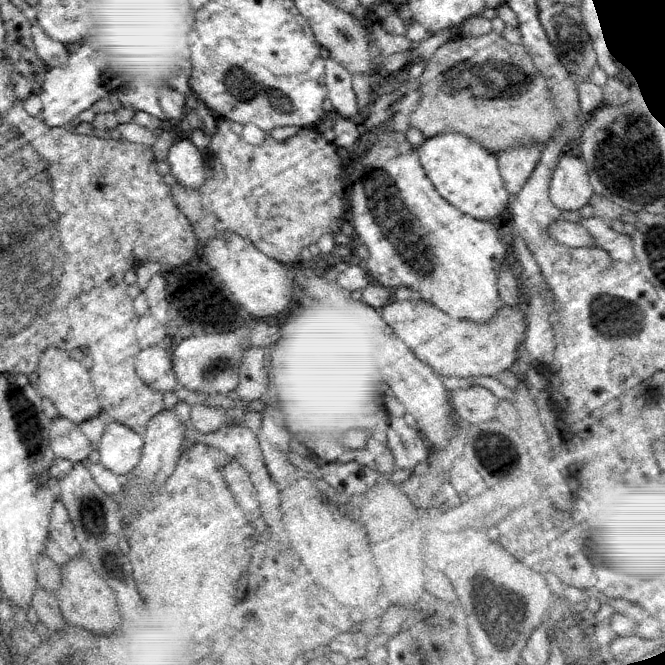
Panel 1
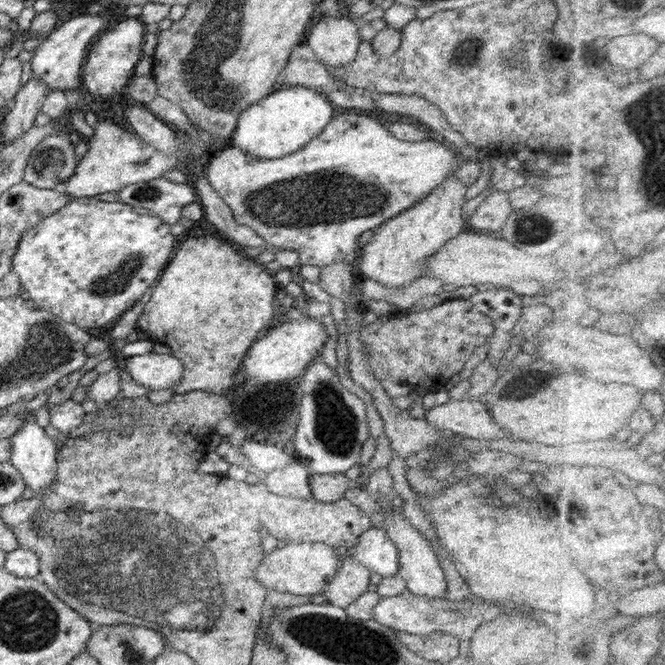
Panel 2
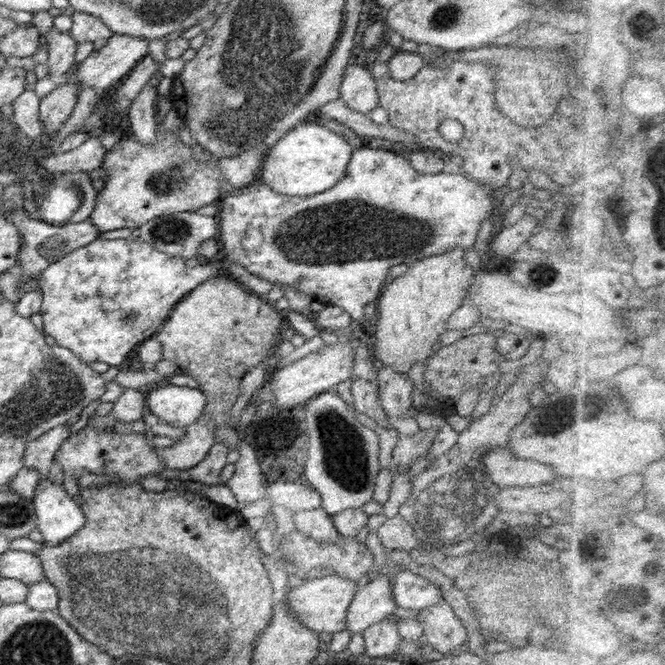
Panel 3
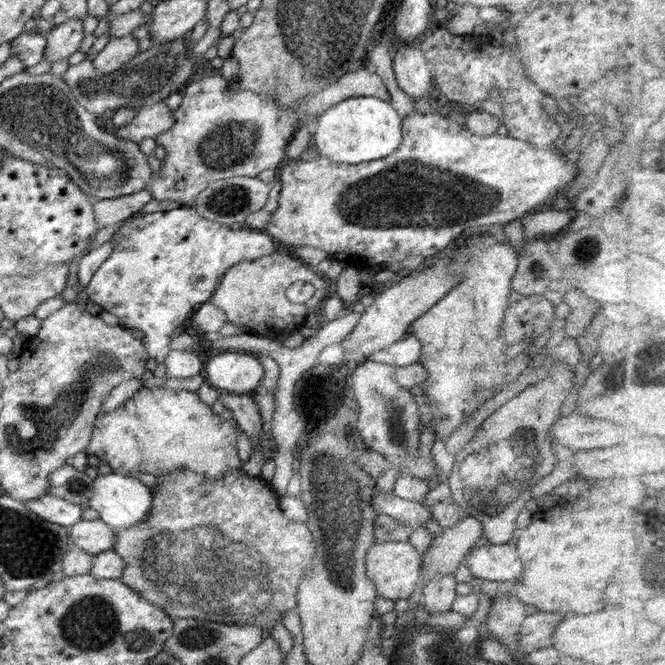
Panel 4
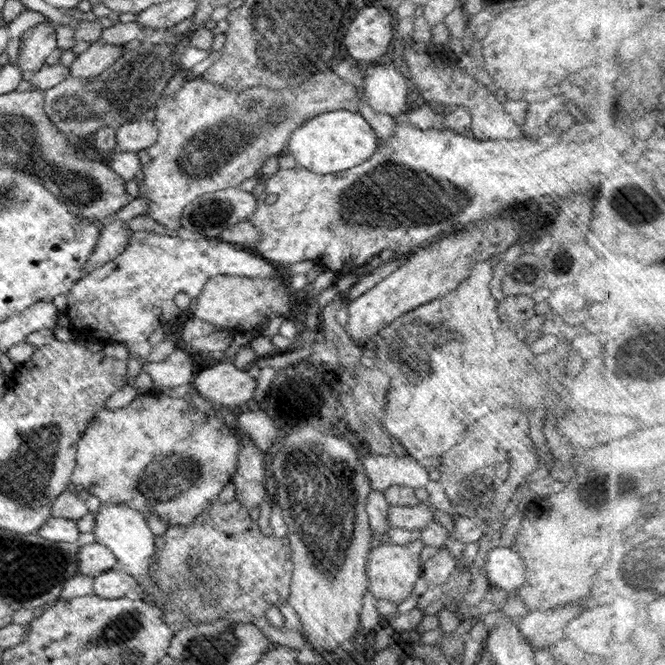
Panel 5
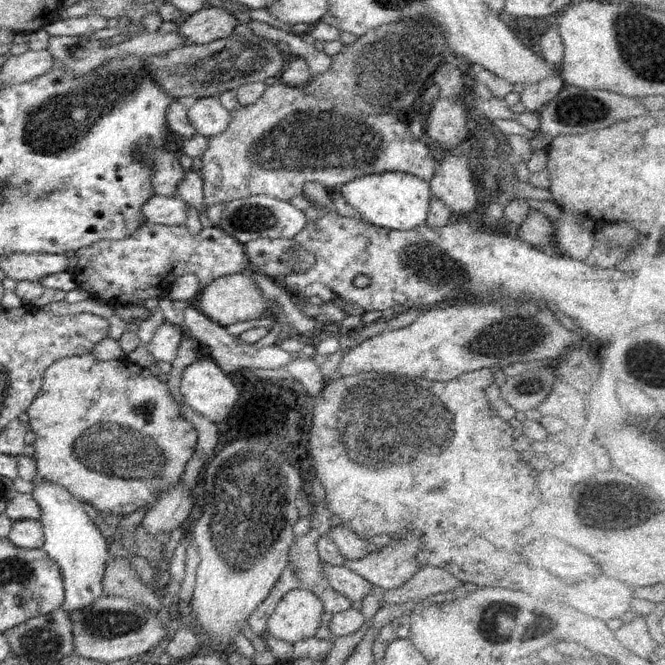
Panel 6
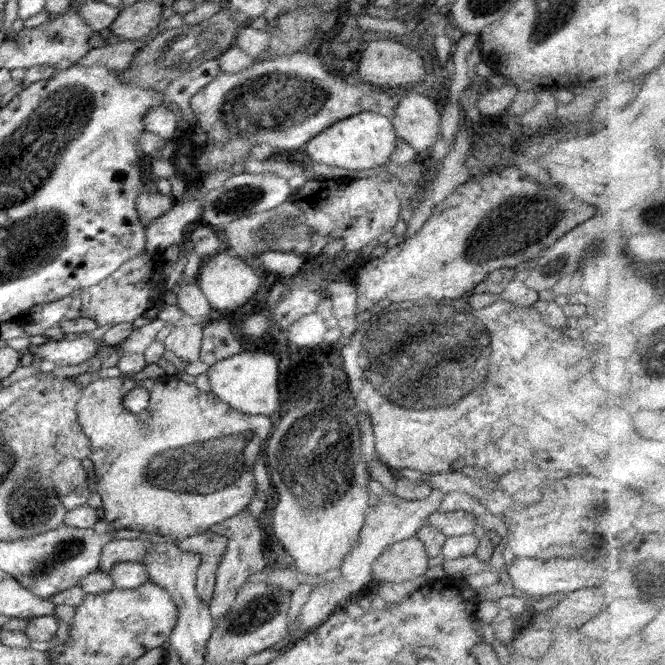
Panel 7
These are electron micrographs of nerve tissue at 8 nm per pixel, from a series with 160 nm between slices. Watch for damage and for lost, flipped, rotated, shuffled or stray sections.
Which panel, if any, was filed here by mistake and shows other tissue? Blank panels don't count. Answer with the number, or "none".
none

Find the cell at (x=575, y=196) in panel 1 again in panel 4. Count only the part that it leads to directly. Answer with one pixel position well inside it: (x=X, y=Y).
(x=413, y=74)

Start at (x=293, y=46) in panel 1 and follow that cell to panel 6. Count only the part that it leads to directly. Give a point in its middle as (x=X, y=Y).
(x=144, y=266)

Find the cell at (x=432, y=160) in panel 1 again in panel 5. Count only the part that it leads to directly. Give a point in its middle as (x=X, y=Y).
(x=336, y=141)

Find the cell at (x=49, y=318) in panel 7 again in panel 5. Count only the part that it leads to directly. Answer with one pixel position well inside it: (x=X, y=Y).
(x=15, y=330)

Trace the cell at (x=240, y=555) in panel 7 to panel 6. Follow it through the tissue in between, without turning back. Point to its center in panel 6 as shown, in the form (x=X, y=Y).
(x=173, y=507)

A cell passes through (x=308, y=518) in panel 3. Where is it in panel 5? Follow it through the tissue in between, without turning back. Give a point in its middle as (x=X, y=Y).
(x=414, y=518)

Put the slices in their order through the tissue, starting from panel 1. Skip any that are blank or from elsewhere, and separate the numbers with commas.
1, 2, 3, 4, 5, 6, 7

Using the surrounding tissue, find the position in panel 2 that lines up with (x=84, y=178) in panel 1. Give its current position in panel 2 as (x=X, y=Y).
(x=107, y=465)

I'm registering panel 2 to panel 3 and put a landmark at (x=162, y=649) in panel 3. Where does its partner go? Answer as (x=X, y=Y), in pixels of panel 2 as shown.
(x=152, y=614)

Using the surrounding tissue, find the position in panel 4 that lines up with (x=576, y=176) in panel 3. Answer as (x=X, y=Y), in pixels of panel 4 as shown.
(x=623, y=140)

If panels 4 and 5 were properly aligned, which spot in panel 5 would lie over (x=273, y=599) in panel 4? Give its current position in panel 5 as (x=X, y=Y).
(x=264, y=612)

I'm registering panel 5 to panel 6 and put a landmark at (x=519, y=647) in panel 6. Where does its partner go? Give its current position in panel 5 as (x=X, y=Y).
(x=621, y=518)

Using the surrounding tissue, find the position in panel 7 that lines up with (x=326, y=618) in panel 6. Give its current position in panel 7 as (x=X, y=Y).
(x=426, y=558)

